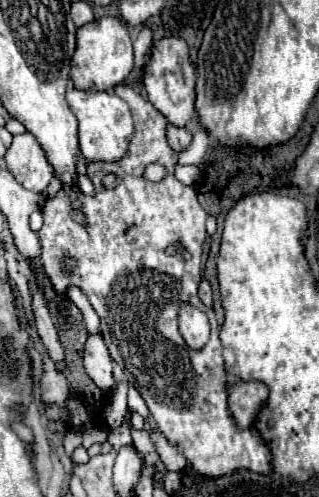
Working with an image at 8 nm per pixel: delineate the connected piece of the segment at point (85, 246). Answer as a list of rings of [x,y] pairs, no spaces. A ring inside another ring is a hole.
[[[127,84],[115,86],[115,94],[123,98],[133,114],[135,120],[135,132],[131,136],[131,144],[127,150],[127,156],[115,162],[91,162],[87,166],[89,178],[93,180],[97,188],[97,196],[81,196],[83,202],[83,214],[87,216],[89,226],[79,226],[73,222],[69,212],[69,200],[65,190],[59,190],[55,198],[49,198],[41,210],[43,214],[43,228],[39,230],[41,246],[43,246],[43,268],[49,276],[53,288],[57,292],[65,292],[69,284],[75,284],[83,290],[83,294],[89,298],[91,306],[101,318],[101,334],[105,338],[105,344],[111,352],[113,362],[117,364],[117,370],[123,374],[123,378],[133,384],[145,404],[149,406],[151,418],[155,420],[157,428],[163,432],[163,436],[177,446],[177,450],[191,462],[193,470],[199,476],[205,478],[217,478],[223,474],[231,474],[233,470],[247,468],[259,474],[271,472],[271,456],[267,446],[251,434],[251,430],[239,430],[227,410],[227,392],[225,392],[225,368],[221,358],[221,342],[219,342],[219,330],[217,330],[217,318],[215,310],[207,308],[199,296],[197,296],[197,284],[201,280],[201,246],[207,238],[205,232],[205,218],[207,212],[201,208],[195,188],[185,186],[179,180],[175,180],[175,164],[177,164],[177,152],[167,144],[167,118],[155,110],[155,106],[135,88],[129,88]],[[151,162],[159,162],[169,170],[169,176],[163,182],[151,182],[143,178],[145,166]],[[107,174],[119,176],[119,184],[111,190],[103,186],[103,178]],[[169,246],[181,246],[191,252],[191,260],[183,260],[181,254],[167,254],[165,250]],[[67,260],[73,260],[73,268],[65,270]],[[181,302],[191,302],[193,306],[201,308],[211,322],[211,338],[209,342],[199,350],[191,352],[189,346],[183,342],[179,330],[177,330],[177,306]]]

